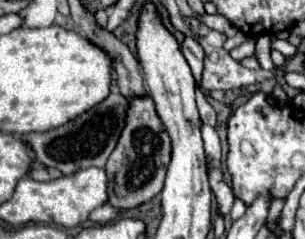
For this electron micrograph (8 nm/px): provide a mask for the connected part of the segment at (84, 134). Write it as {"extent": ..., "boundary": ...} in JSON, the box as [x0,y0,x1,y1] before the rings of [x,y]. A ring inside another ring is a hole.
{"extent":[24,90,128,174],"boundary":[[[112,90],[112,94],[100,102],[96,108],[88,110],[84,116],[78,116],[76,120],[70,120],[68,124],[42,132],[42,134],[28,134],[24,140],[30,144],[30,148],[36,154],[36,160],[40,160],[44,166],[52,166],[60,170],[62,174],[74,174],[78,170],[96,166],[104,168],[108,156],[112,154],[116,140],[120,136],[120,130],[124,128],[124,112],[128,108],[128,100],[120,96],[118,90]]]}

